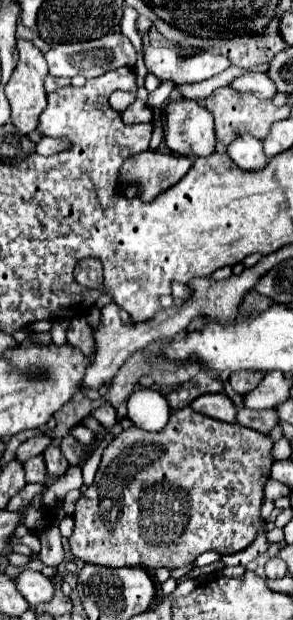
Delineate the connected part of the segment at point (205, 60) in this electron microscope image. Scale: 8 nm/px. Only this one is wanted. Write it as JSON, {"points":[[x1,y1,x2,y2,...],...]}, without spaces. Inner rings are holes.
{"points":[[147,37,143,39,143,47,145,47,145,67,157,79,161,81,171,79,177,85,199,83,231,67,231,61,227,57,213,53,201,53,191,59,179,59,175,49,153,47]]}

